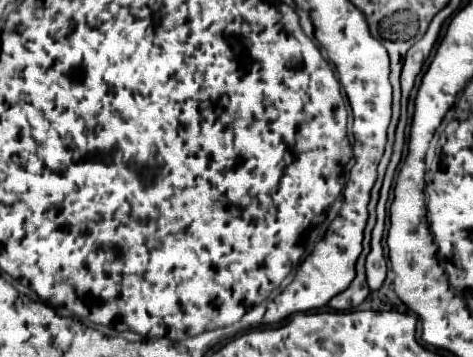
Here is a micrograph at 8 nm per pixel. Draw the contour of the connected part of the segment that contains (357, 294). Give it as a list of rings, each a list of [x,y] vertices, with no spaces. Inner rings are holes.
[[[367,250],[357,260],[357,276],[351,282],[351,286],[329,302],[329,306],[333,310],[353,310],[367,298],[369,288],[367,288],[367,282],[365,282],[365,254],[367,254]]]

